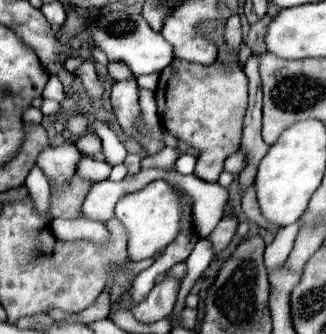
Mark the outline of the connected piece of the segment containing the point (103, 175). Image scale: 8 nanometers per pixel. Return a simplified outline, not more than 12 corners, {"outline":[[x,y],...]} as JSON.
{"outline":[[82,158],[76,174],[90,182],[106,180],[112,166],[96,158]]}

